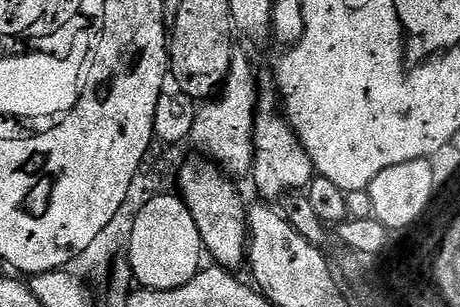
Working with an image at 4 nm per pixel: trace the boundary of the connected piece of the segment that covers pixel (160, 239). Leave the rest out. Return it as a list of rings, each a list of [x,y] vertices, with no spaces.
[[[159,193],[140,209],[132,228],[128,258],[137,286],[148,291],[180,289],[180,285],[188,285],[188,281],[203,270],[204,248],[200,229],[196,229],[192,213],[188,213],[177,194]]]

